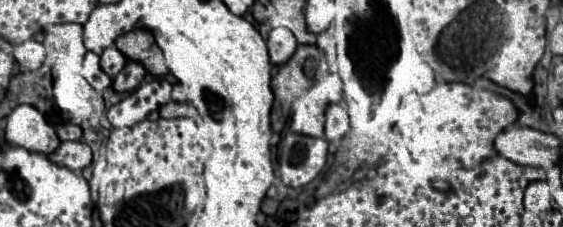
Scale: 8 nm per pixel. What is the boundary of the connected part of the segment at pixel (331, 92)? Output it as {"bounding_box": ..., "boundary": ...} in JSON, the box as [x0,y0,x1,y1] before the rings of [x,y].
{"bounding_box":[291,76,341,138],"boundary":[[[327,76],[317,82],[311,90],[307,90],[293,104],[291,114],[291,130],[295,134],[321,138],[323,136],[323,120],[325,106],[331,102],[341,102],[341,80],[337,76]]]}

